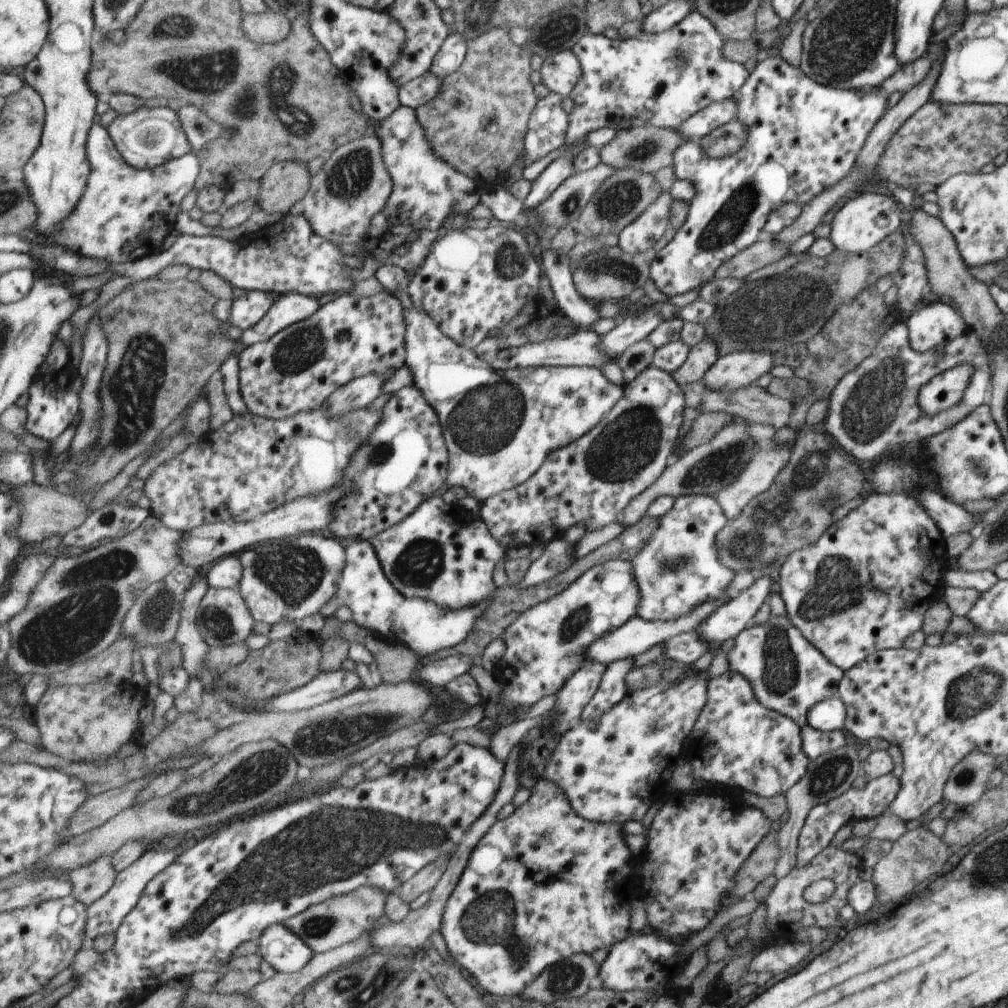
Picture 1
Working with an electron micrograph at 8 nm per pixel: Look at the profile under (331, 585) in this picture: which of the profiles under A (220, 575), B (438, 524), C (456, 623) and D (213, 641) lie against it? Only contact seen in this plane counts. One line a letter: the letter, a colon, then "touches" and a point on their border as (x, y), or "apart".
A: touches (242, 570)
B: apart
C: touches (343, 571)
D: touches (247, 605)

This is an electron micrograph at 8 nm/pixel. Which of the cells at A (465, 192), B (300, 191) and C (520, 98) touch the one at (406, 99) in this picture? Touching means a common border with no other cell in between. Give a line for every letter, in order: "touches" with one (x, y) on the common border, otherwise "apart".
A: touches (408, 107)
B: apart
C: touches (435, 97)

